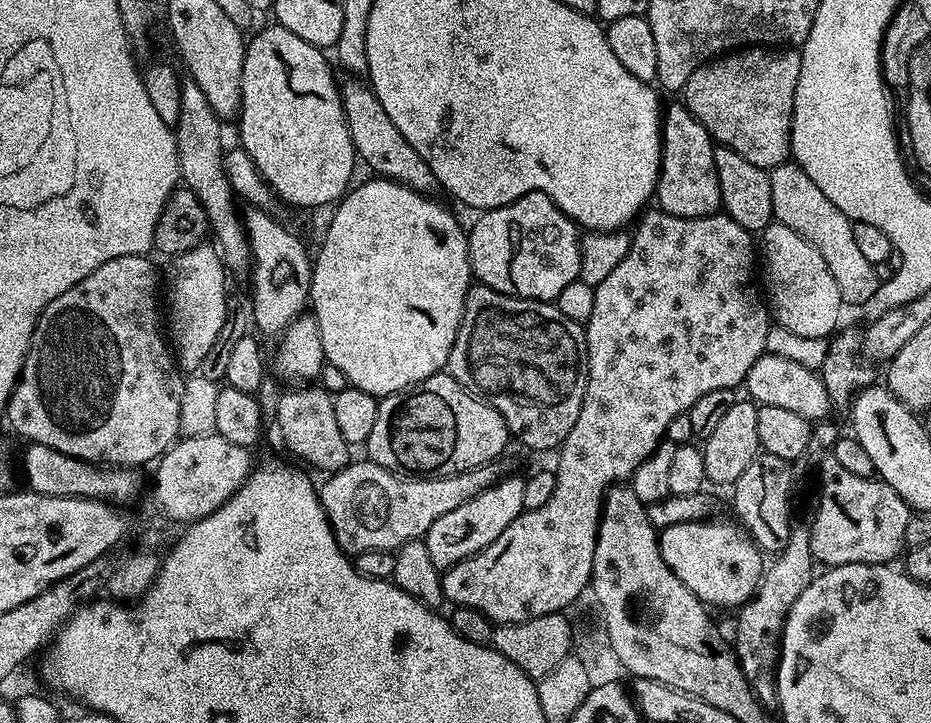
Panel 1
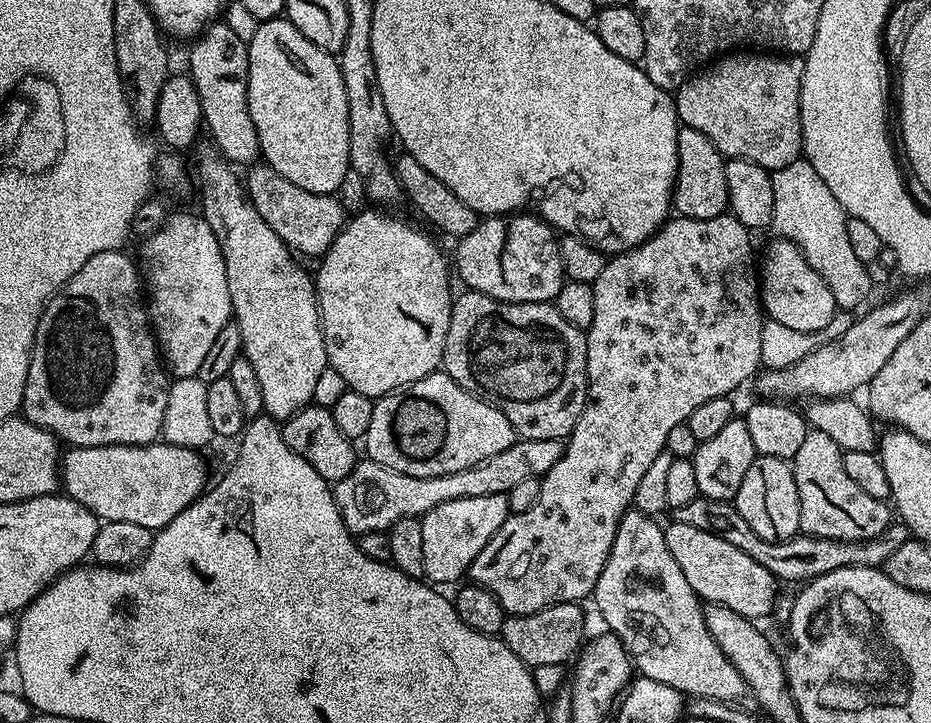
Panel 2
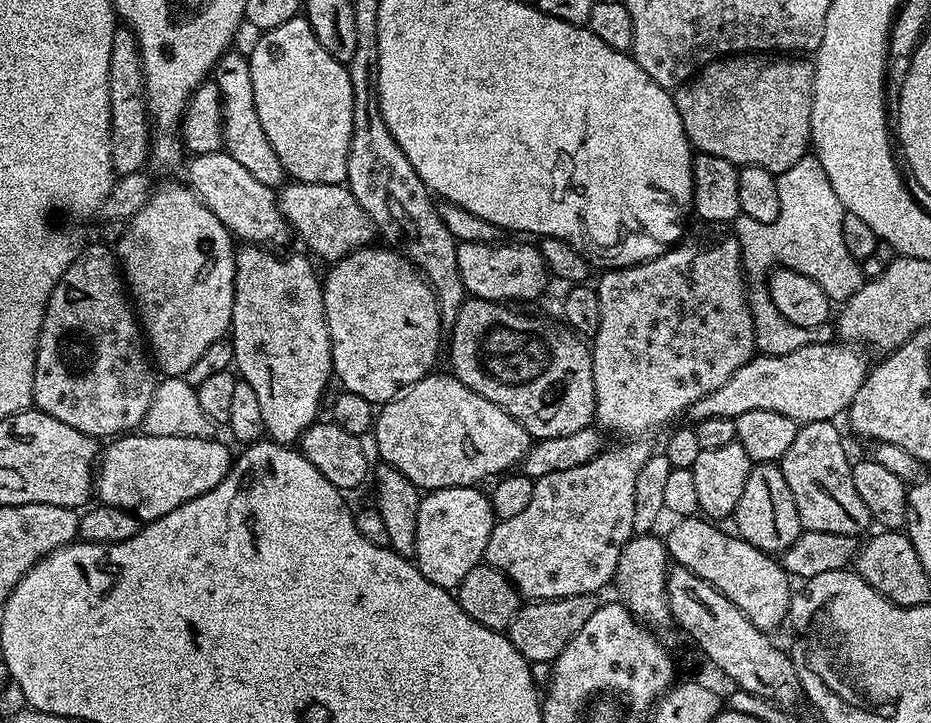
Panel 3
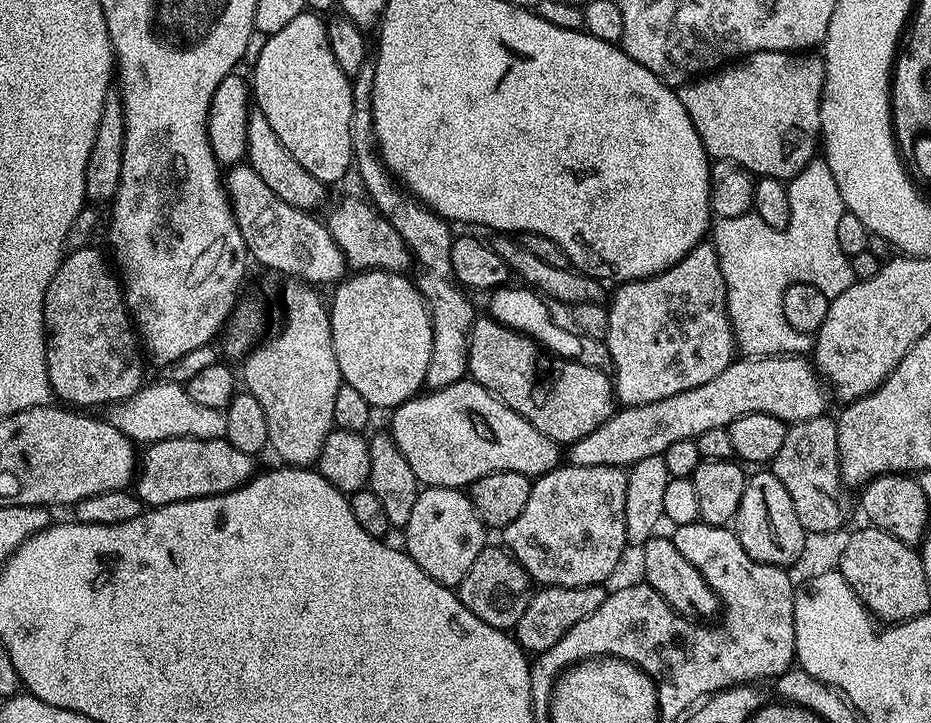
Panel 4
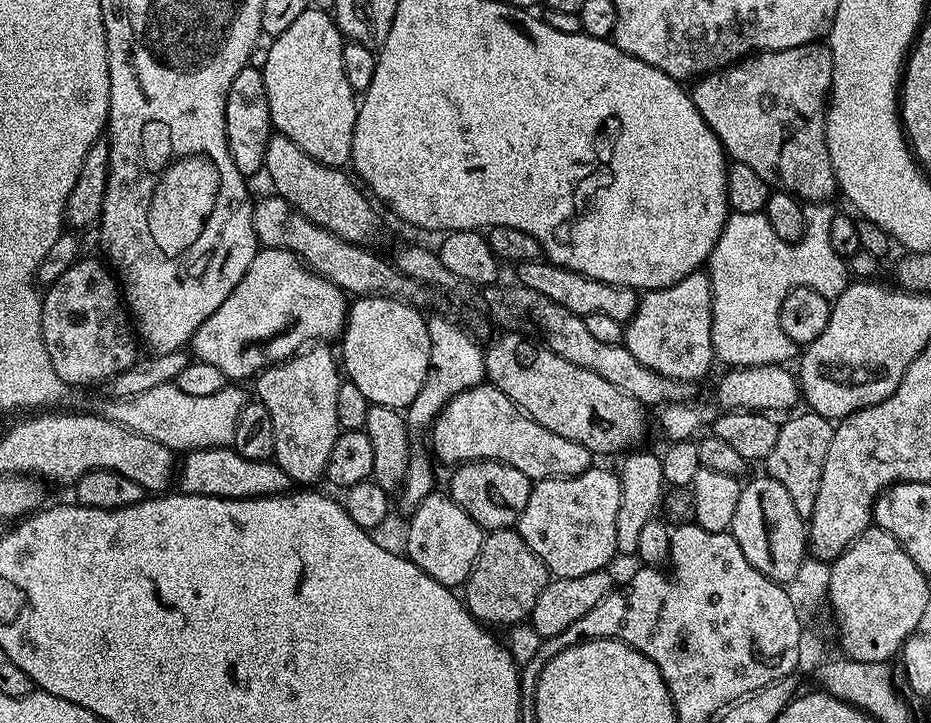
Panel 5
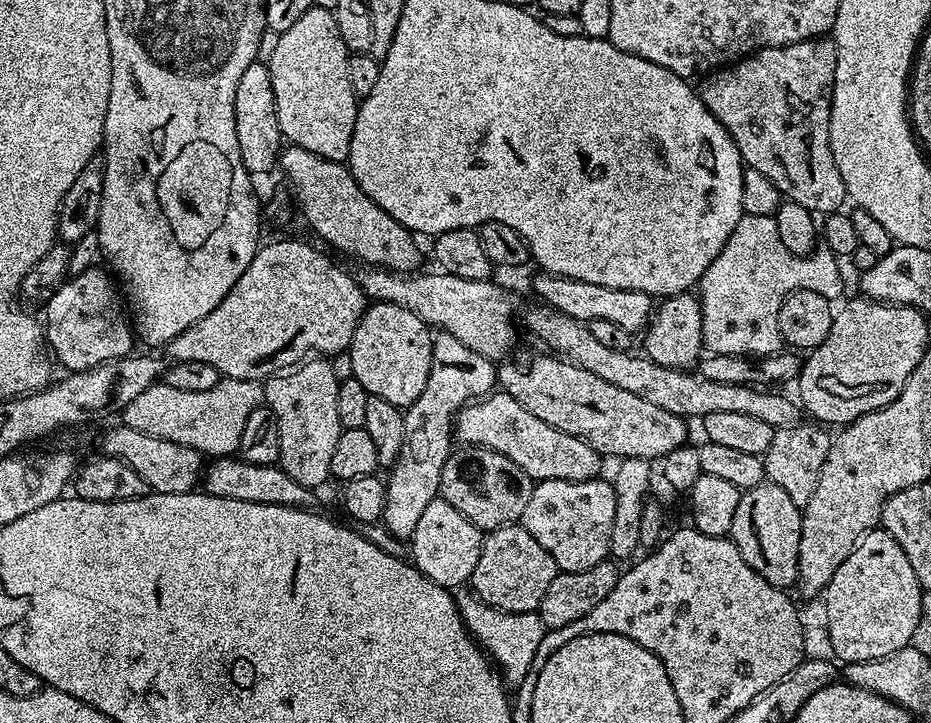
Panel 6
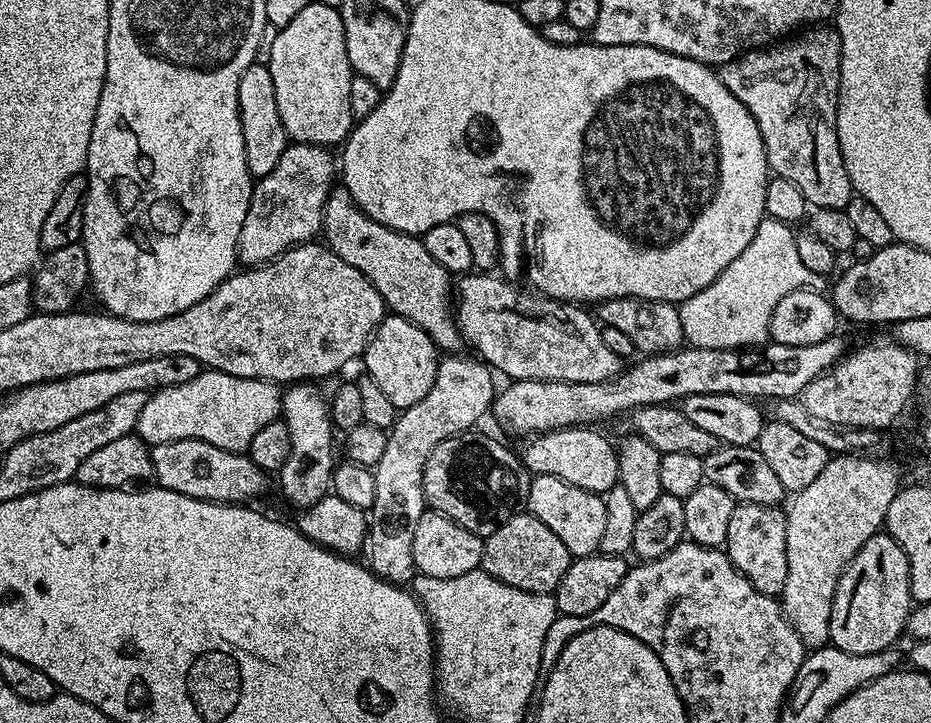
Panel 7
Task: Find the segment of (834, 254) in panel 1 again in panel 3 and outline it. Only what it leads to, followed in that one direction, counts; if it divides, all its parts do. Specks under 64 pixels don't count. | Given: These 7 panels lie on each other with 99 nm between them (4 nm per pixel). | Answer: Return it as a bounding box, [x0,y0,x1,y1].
[734,154,865,302]

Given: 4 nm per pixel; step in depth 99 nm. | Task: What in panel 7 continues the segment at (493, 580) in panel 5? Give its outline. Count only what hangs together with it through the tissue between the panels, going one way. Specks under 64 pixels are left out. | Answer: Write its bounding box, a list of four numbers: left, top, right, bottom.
[480,514,573,594]

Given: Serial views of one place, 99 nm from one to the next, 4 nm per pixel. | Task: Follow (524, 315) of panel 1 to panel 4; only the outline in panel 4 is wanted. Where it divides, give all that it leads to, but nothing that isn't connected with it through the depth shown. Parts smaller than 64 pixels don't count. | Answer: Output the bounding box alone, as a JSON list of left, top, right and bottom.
[468,314,614,446]

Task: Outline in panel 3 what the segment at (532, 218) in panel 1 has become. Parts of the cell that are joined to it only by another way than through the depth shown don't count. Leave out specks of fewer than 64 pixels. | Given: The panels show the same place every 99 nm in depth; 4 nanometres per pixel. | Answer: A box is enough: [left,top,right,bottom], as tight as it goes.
[457,243,550,302]

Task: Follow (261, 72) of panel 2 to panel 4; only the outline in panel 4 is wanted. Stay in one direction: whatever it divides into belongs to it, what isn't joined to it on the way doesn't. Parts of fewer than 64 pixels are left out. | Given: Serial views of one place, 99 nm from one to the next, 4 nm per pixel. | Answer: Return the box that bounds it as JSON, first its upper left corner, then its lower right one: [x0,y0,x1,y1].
[250,10,354,186]

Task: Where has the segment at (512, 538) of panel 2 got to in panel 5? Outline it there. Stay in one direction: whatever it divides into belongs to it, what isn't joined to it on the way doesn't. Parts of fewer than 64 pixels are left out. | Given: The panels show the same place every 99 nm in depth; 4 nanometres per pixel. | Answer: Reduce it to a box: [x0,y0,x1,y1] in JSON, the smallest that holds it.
[514,271,714,578]

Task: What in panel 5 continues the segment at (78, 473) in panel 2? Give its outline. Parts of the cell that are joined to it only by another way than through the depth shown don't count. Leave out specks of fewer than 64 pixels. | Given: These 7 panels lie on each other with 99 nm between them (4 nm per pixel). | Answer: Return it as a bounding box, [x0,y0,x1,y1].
[178,448,290,500]

